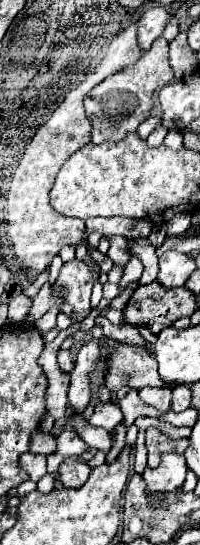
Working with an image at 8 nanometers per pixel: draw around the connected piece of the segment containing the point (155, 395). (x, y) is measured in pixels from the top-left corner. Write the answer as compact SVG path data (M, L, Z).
M142 387L138 391L140 399L152 407L156 407L160 413L170 411L172 403L172 389L156 389L156 387Z

